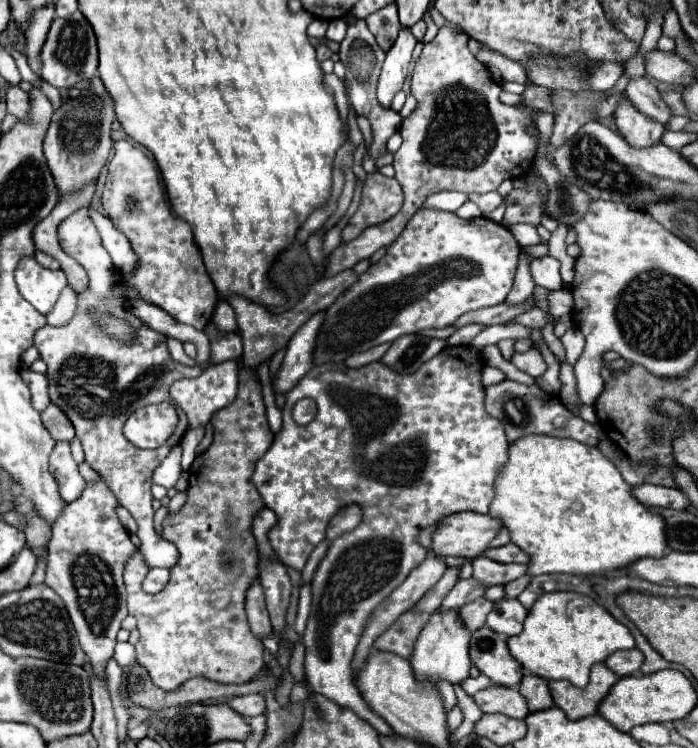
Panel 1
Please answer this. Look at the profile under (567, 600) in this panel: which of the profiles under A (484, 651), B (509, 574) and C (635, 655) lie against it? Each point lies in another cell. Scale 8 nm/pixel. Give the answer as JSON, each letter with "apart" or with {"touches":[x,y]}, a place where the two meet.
{"A":{"touches":[514,656]},"B":"apart","C":{"touches":[616,651]}}

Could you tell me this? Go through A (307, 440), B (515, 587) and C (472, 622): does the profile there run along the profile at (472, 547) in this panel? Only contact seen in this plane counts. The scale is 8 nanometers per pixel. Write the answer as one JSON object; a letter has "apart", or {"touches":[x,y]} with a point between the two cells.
{"A":{"touches":[464,511]},"B":"apart","C":"apart"}

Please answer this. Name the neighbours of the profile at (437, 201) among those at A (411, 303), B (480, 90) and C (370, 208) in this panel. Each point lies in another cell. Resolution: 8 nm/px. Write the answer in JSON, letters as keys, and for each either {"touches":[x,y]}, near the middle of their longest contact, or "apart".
{"A":{"touches":[438,209]},"B":{"touches":[445,190]},"C":"apart"}

